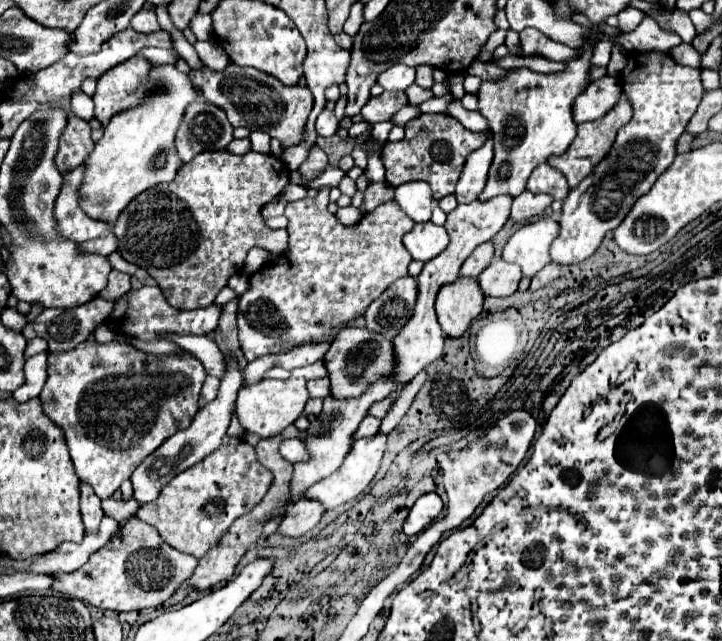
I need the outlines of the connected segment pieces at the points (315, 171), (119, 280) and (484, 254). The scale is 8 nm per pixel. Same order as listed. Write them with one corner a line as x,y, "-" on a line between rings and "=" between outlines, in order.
315,144
299,167
299,172
302,172
302,176
306,180
312,180
326,168
326,164
328,164
328,158
326,158
325,152
=
112,270
110,278
108,278
108,288
102,292
102,298
106,298
106,300
118,300
128,290
130,290
130,274
=
490,242
486,244
480,244
468,258
466,262
462,264
460,268
460,276
468,276
468,278
476,278
494,258
494,248

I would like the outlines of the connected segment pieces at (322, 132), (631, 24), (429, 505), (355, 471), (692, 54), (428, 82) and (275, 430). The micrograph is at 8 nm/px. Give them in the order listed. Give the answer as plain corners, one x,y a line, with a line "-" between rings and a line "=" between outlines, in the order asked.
324,108
318,114
318,118
316,118
316,132
318,132
318,136
332,136
332,134
336,134
336,128
338,128
338,120
336,120
334,112
=
626,8
618,16
618,30
620,32
632,32
642,20
644,20
644,12
640,12
636,8
=
430,492
430,494
420,496
404,522
404,534
414,536
414,534
422,532
438,518
440,512
442,512
442,498
438,494
=
380,432
380,434
372,436
372,438
360,438
360,440
356,440
356,444
354,444
352,450
348,452
344,464
342,464
334,474
326,476
324,480
320,480
320,482
314,484
312,488
308,488
308,490
306,490
306,498
322,502
322,506
324,506
326,510
332,510
332,508
336,508
336,506
340,506
340,504
346,504
346,502
354,500
356,496
360,496
360,494
366,490
366,486
368,486
368,484
372,482
372,478
376,476
384,452
386,452
386,434
384,434
384,432
=
686,42
678,44
676,48
670,50
670,56
672,56
678,64
682,64
682,66
700,68
700,54
694,50
692,44
686,44
=
420,66
418,68
418,74
416,74
416,84
420,86
420,88
432,88
432,84
434,84
434,78
432,78
432,68
430,66
=
298,368
284,382
282,380
260,380
256,384
242,386
238,392
238,400
236,400
236,414
238,414
240,424
248,432
260,434
262,438
280,434
284,428
294,424
298,416
302,416
304,406
310,398
306,390
306,382
308,382
308,374
302,368

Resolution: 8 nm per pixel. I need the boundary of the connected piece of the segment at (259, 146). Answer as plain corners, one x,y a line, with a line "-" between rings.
254,130
254,132
250,132
248,140
250,140
254,152
262,152
262,154
270,152
270,136
266,132
256,132

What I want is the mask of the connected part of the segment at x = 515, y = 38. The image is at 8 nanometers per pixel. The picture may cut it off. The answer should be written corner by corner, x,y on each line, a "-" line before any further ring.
511,29
508,30
508,38
505,40
505,44
508,48
509,55
521,56
521,49
519,47
520,38
519,33

